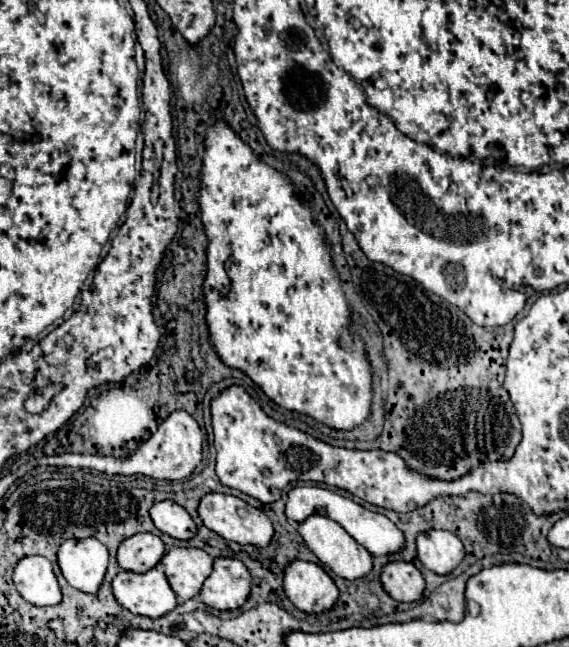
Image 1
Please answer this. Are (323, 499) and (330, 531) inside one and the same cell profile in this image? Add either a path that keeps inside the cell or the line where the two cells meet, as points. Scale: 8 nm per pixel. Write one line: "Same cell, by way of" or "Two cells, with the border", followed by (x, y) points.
Two cells, with the border (308, 518), (315, 514), (326, 516), (333, 520), (333, 522), (337, 522), (350, 535)

